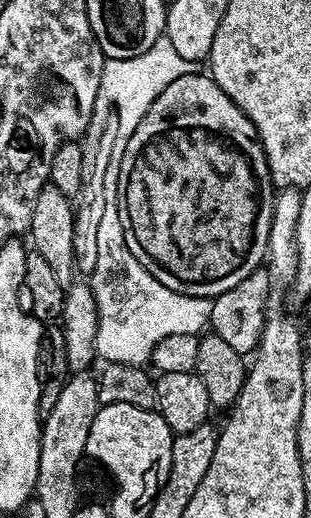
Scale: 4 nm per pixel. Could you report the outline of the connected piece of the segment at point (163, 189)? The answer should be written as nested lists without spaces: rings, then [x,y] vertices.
[[[194,70],[190,74],[178,78],[178,82],[170,82],[170,86],[166,86],[166,90],[162,90],[162,94],[158,94],[158,98],[154,98],[154,102],[150,106],[150,110],[146,110],[138,130],[134,130],[130,142],[126,142],[126,150],[118,162],[115,174],[114,199],[118,218],[122,222],[122,234],[126,238],[126,246],[130,250],[130,254],[134,254],[134,258],[138,258],[138,262],[142,262],[146,271],[154,274],[154,278],[158,278],[158,282],[162,282],[162,286],[170,286],[170,290],[181,292],[182,295],[215,298],[221,296],[226,290],[238,286],[238,282],[242,282],[242,278],[248,278],[252,272],[257,271],[265,263],[268,254],[268,235],[272,225],[274,185],[264,157],[264,147],[260,144],[260,139],[250,118],[246,118],[246,114],[242,114],[242,110],[238,110],[238,106],[234,106],[232,99],[222,90],[222,86],[218,86],[218,82],[212,80],[211,75],[199,76],[199,71]]]

